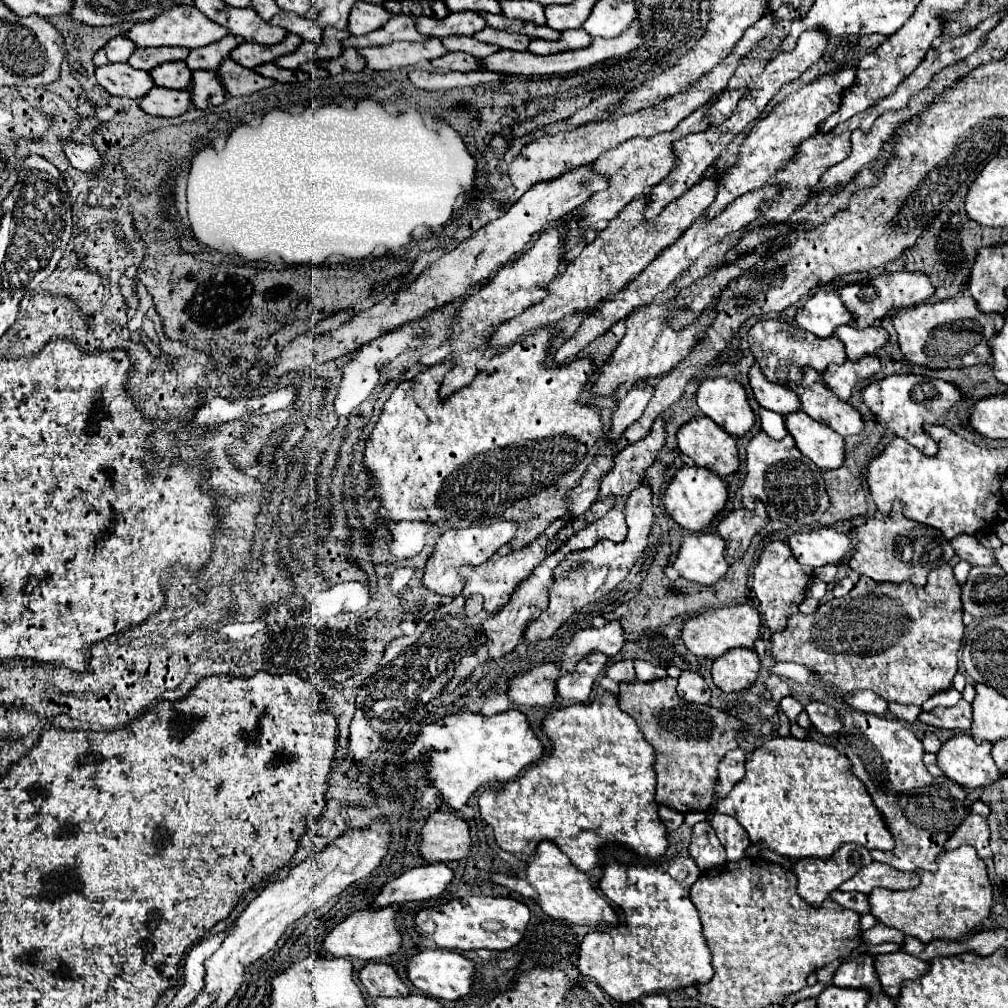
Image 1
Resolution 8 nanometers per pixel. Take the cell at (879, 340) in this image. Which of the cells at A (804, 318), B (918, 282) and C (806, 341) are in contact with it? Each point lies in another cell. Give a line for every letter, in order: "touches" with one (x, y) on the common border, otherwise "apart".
A: touches (842, 325)
B: touches (866, 327)
C: touches (843, 345)

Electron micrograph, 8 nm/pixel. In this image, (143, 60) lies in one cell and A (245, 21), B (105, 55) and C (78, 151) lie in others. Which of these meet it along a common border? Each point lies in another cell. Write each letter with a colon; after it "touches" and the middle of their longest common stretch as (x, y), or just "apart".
A: apart
B: touches (131, 54)
C: apart

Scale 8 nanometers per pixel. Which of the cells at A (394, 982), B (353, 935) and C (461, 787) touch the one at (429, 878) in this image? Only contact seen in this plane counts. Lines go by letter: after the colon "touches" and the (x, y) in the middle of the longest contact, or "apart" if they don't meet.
A: apart
B: touches (388, 905)
C: apart

